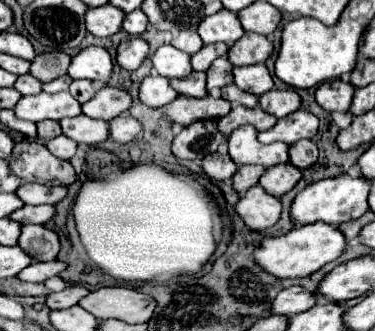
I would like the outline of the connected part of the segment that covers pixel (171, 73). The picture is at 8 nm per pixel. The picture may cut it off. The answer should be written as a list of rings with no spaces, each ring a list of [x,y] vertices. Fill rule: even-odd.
[[[171,44],[159,46],[151,60],[153,60],[155,70],[165,78],[185,78],[193,72],[191,56],[187,52],[177,50]]]

